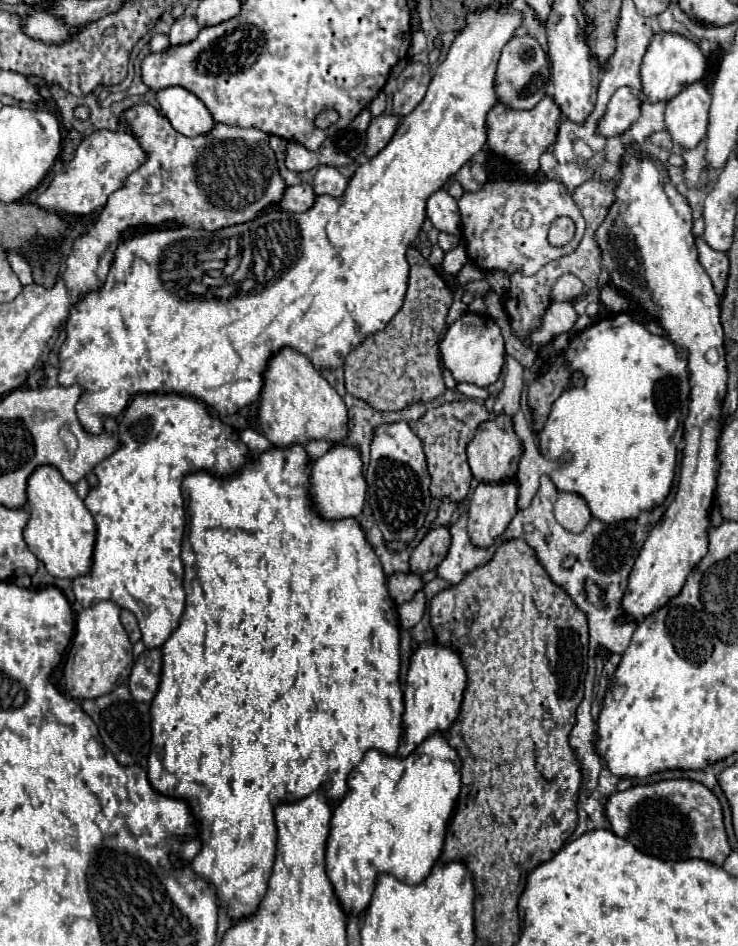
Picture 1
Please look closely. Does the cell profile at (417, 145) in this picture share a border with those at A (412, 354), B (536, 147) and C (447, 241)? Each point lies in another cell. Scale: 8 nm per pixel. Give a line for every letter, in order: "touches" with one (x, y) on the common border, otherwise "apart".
A: touches (393, 315)
B: touches (485, 124)
C: apart

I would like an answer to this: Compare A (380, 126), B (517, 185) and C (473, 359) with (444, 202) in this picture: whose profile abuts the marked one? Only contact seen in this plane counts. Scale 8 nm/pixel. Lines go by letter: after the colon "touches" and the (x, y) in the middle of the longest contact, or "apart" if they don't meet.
A: apart
B: touches (460, 216)
C: apart

